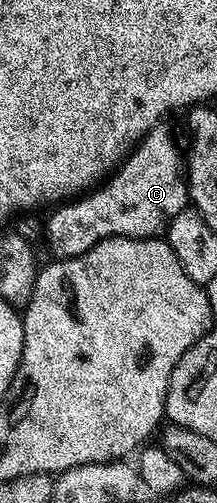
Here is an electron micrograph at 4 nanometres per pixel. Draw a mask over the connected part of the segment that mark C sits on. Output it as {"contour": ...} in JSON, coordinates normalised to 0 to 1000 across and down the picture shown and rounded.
{"contour":[[[733,245],[599,298],[502,356],[272,406],[212,439],[230,511],[364,511],[502,471],[719,471],[866,408],[866,370],[829,342],[829,288]]]}

